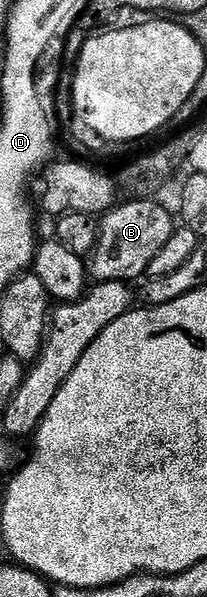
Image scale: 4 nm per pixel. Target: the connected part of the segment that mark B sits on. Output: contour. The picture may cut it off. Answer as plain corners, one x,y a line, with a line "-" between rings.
128,199
125,201
125,205
117,204
108,213
103,214
99,222
98,243
90,258
90,273
97,282
139,282
147,274
150,262
156,258
158,251
162,251
162,247
178,227
173,210
171,213
166,206
159,205
159,200

